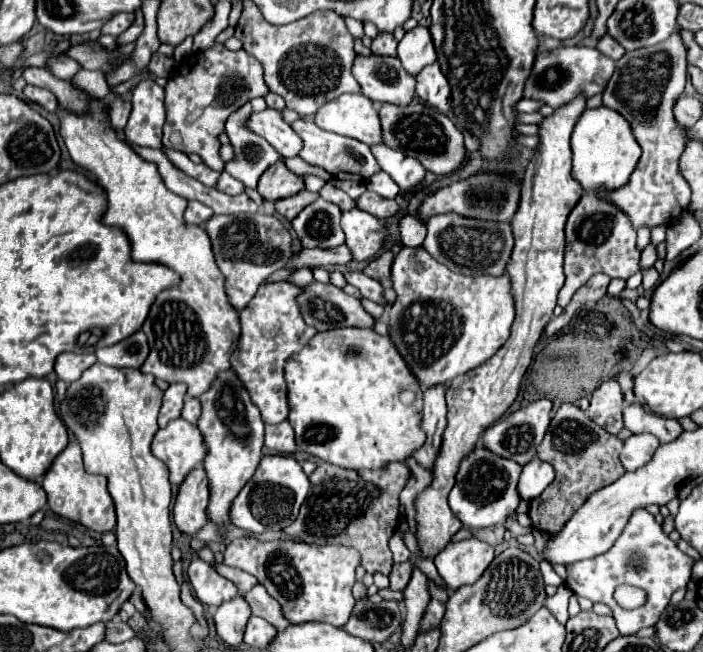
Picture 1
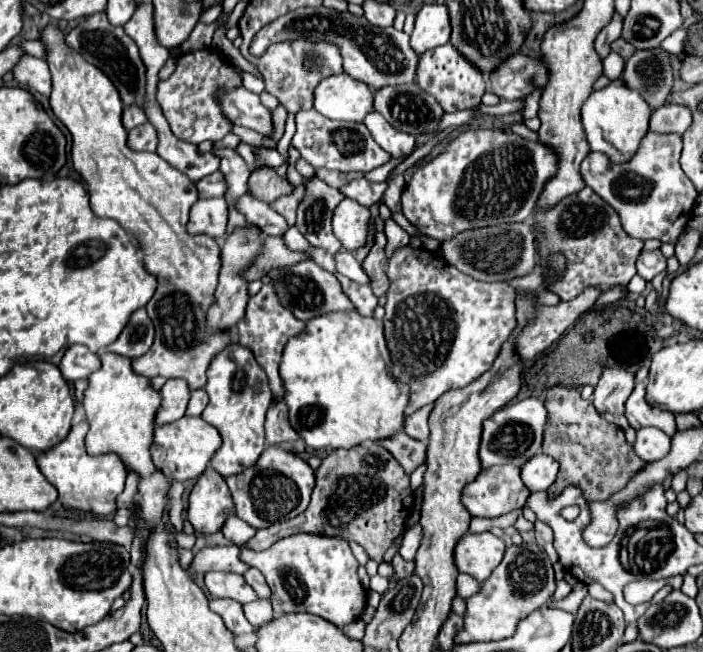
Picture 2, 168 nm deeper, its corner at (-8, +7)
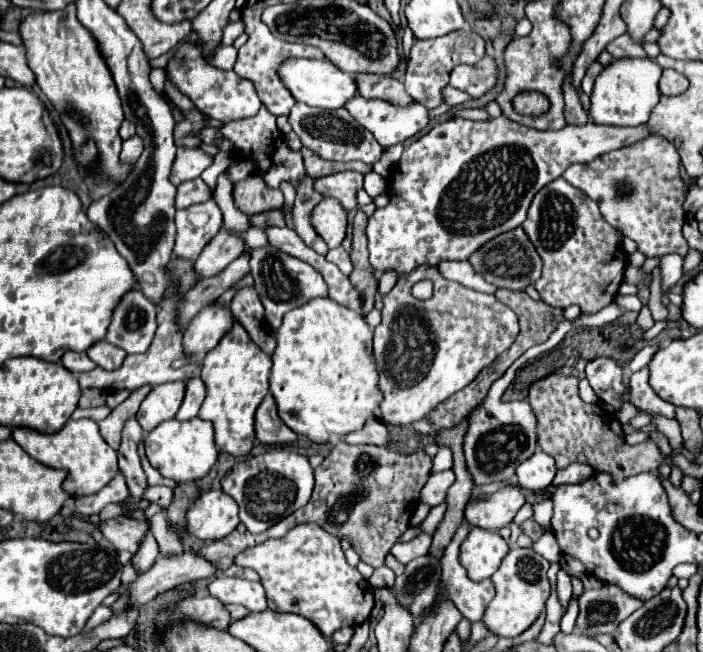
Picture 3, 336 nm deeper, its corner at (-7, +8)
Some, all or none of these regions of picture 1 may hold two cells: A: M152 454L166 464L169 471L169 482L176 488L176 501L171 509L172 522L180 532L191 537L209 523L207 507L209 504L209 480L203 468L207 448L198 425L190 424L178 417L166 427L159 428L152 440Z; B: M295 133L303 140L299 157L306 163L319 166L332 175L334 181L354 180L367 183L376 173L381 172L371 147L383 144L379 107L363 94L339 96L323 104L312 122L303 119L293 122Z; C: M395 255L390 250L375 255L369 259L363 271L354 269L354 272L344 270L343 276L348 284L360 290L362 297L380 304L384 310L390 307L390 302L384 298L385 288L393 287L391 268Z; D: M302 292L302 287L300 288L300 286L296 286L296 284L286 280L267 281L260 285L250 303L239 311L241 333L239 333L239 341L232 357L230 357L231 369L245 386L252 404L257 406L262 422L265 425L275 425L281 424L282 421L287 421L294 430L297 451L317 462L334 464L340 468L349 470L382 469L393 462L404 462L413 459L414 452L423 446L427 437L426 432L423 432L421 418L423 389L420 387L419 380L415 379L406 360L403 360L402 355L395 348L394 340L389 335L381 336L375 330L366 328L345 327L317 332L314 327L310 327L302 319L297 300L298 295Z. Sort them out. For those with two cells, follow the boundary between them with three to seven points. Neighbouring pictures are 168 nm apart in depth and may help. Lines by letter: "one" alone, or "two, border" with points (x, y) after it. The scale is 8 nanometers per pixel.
A: two, border (201, 464), (198, 463), (185, 476), (177, 488)
B: two, border (314, 120), (323, 129), (340, 135), (354, 137), (370, 147)
C: two, border (363, 270), (367, 275), (376, 279), (384, 289)
D: two, border (317, 332), (284, 364), (284, 381), (290, 408), (287, 421)

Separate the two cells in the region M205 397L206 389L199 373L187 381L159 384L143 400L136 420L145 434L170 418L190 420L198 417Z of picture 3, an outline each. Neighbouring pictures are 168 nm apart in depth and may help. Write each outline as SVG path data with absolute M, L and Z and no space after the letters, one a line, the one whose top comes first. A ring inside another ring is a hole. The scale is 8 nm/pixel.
M199 373L186 381L186 393L184 400L177 411L177 420L190 420L198 417L199 409L206 397L206 389Z
M186 381L167 382L152 387L136 415L136 420L144 433L151 432L165 420L175 418L185 393Z

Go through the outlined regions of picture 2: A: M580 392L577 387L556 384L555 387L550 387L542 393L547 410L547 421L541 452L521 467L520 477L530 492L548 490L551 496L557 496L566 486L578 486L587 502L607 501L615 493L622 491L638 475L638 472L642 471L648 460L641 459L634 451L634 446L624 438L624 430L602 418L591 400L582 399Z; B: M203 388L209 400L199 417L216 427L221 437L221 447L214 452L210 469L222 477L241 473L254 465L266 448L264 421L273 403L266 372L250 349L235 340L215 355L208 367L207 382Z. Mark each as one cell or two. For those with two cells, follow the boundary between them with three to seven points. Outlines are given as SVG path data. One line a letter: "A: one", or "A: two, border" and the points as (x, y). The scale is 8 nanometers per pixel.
A: two, border (541, 452), (543, 451), (548, 454), (558, 463), (556, 476), (548, 489)
B: one

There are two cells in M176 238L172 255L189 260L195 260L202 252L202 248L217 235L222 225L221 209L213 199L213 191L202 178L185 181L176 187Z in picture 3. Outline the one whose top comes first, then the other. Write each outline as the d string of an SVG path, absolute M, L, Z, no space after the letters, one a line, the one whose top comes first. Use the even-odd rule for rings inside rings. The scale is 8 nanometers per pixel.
M202 178L185 181L176 187L175 206L176 209L189 208L196 204L204 204L207 200L213 199L213 191Z
M215 200L176 209L176 238L172 255L195 260L202 248L217 235L222 225L221 209Z

